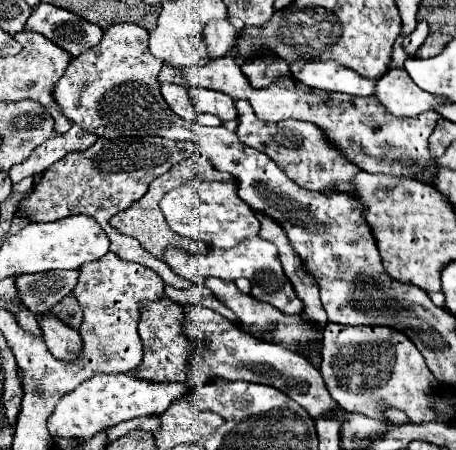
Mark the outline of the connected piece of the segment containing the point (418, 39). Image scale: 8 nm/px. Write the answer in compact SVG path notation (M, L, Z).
M419 19L419 21L417 21L417 29L415 29L409 37L405 37L403 47L405 47L409 53L415 53L415 51L423 45L425 37L427 37L427 23L425 23L425 19Z

